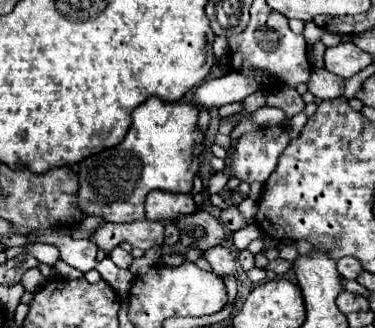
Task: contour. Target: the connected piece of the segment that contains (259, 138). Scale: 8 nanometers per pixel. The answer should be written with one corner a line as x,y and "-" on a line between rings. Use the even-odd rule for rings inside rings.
283,126
275,128
257,128
237,138
233,146
233,156
227,158
223,172
229,172
229,178
241,182
265,182
277,166
279,154
289,144
287,130

